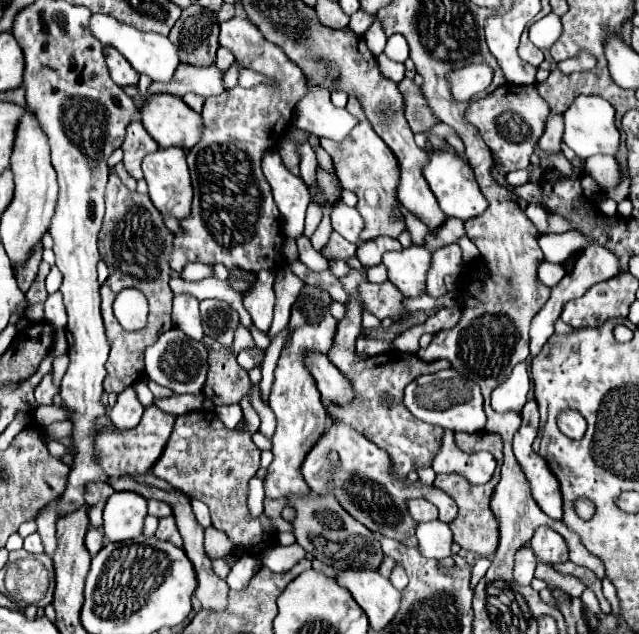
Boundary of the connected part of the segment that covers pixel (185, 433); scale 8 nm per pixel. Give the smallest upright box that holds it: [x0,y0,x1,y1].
[151,389,275,553]

